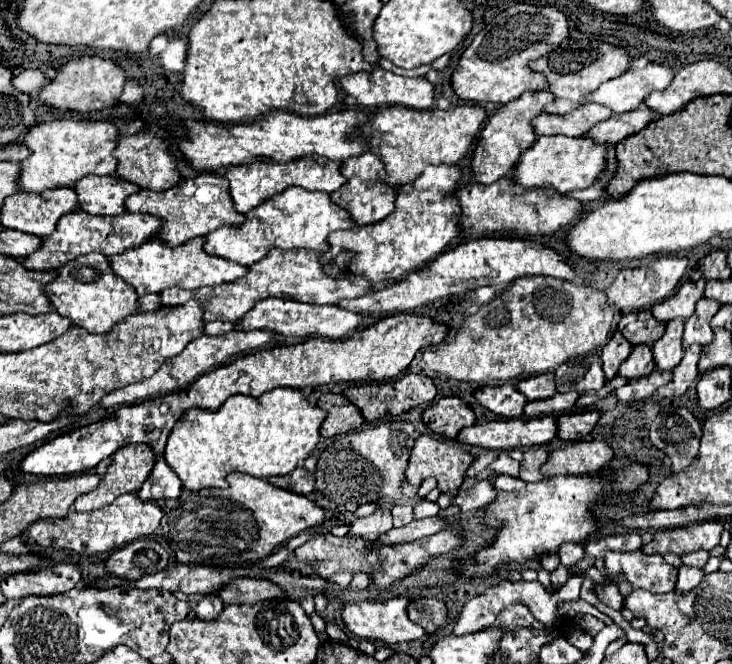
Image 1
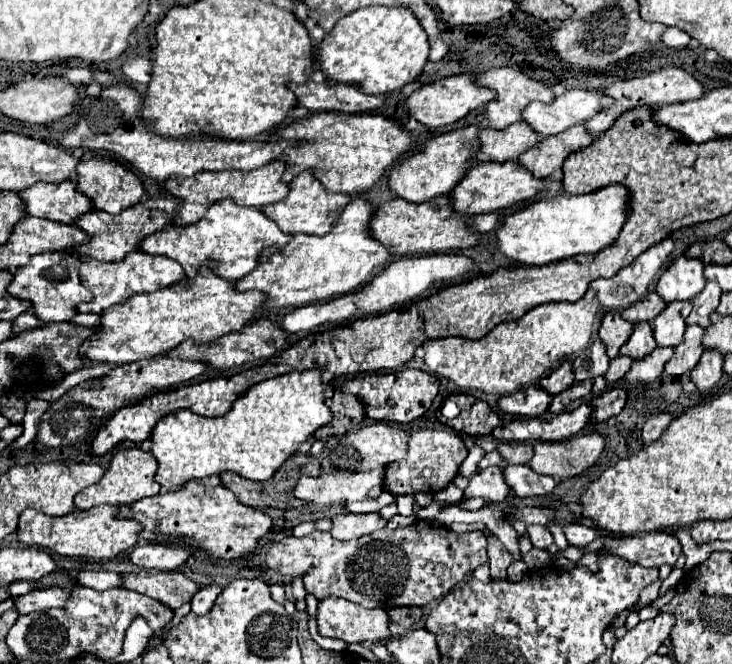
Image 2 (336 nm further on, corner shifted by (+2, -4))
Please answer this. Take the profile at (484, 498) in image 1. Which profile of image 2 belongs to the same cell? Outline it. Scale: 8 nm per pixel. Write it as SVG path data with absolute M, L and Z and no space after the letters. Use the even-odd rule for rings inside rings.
M487 467L469 479L465 497L485 497L491 505L499 505L507 499L509 485L505 483L501 467Z

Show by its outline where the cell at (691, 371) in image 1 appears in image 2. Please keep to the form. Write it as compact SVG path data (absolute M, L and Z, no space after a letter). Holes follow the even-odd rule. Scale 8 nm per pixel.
M689 325L685 329L683 341L675 347L673 357L665 365L667 375L683 375L683 373L689 373L697 365L703 353L701 337L703 337L703 329L699 325Z

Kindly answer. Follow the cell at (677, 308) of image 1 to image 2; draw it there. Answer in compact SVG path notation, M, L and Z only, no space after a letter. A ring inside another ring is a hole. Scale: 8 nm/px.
M685 255L677 257L659 277L657 293L667 301L689 301L705 287L707 279L703 275L703 263L699 259L689 259Z

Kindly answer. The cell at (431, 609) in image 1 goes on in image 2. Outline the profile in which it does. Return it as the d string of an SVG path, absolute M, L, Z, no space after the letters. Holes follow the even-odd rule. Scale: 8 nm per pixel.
M393 607L393 611L387 611L389 615L389 631L391 637L403 635L405 631L411 629L411 625L421 619L423 611L419 607Z

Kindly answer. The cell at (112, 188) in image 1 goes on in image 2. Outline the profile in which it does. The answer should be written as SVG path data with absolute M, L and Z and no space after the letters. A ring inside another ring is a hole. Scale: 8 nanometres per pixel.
M71 181L35 183L19 193L25 203L25 213L57 223L73 223L77 217L91 211L91 201L75 189Z

